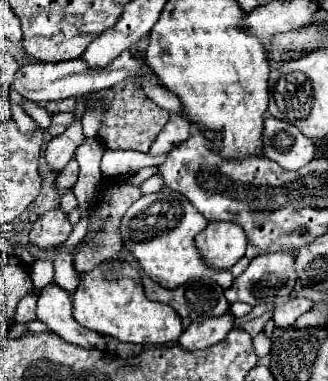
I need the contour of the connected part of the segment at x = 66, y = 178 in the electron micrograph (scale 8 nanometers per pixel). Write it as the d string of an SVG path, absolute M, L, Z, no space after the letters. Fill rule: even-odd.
M71 160L67 164L67 168L57 176L57 186L59 188L73 188L73 184L77 182L77 176L79 176L79 164L77 164L77 160Z

